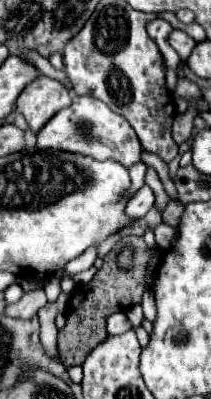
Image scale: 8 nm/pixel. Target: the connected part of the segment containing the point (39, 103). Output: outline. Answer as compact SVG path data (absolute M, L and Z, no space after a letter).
M40 75L40 79L32 81L20 93L16 109L24 115L30 131L38 133L44 123L48 123L60 109L68 107L70 103L70 91L62 83Z

